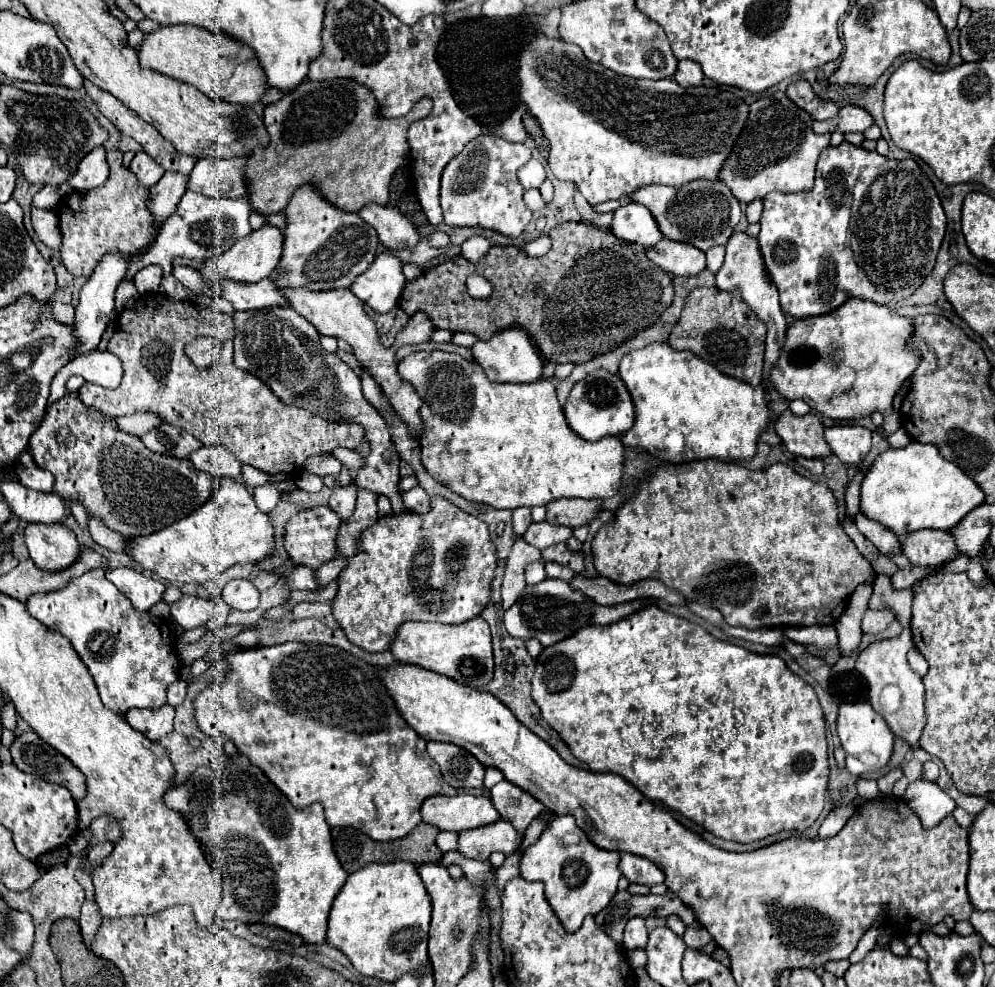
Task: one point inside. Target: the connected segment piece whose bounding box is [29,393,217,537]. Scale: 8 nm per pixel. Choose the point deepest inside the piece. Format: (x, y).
(136, 493)

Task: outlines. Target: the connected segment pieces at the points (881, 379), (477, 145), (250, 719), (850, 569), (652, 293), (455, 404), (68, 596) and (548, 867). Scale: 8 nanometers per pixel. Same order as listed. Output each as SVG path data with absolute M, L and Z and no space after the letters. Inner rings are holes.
M849 299L833 311L833 315L819 315L813 319L797 319L789 331L787 331L787 343L783 347L781 359L777 367L773 369L771 383L777 387L777 391L787 397L789 401L793 399L803 399L809 403L809 407L823 417L829 419L839 419L839 415L855 415L855 399L861 401L861 413L871 415L875 411L881 411L885 415L883 429L885 437L901 427L899 415L893 411L891 401L893 395L899 391L899 387L913 375L921 361L921 353L915 349L907 349L909 337L913 335L913 321L907 317L897 315L891 311L887 305L877 305L873 301L865 299ZM839 367L855 367L853 371L843 371L847 375L839 375Z
M481 135L457 159L451 159L451 163L445 167L441 177L441 207L445 223L451 227L483 227L497 231L501 235L507 235L511 239L519 237L527 223L531 221L531 209L523 203L523 187L517 179L517 169L525 165L531 159L531 149L523 143L511 143L501 137L493 135Z
M293 643L291 647L271 645L271 647L255 647L255 649L239 647L233 651L223 651L219 655L219 659L221 659L221 663L225 663L225 667L213 669L215 677L213 677L211 685L205 691L201 691L201 695L197 695L197 699L193 701L193 721L201 733L213 737L213 729L215 729L225 739L233 741L237 751L241 755L245 755L251 765L259 767L267 775L267 779L271 783L275 783L281 789L281 793L293 803L293 807L305 809L311 803L319 801L325 807L325 819L331 827L355 827L375 841L393 841L393 839L405 837L413 827L417 827L421 823L419 809L421 809L421 803L425 801L425 797L431 797L437 793L445 793L445 795L457 795L459 793L457 789L449 787L445 783L445 779L441 779L441 771L439 771L437 763L425 751L427 741L423 737L419 737L407 725L407 721L401 717L399 709L395 707L395 701L387 693L381 677L377 675L377 667L369 665L367 661L357 659L355 655L351 655L347 651L343 651L339 647L325 645L325 643Z
M705 459L705 461L691 461L682 464L664 464L655 469L649 481L641 483L639 491L633 499L619 511L619 515L613 519L613 523L605 525L593 539L593 559L595 569L599 575L619 583L619 585L633 585L641 579L659 579L667 587L677 589L687 599L693 599L697 603L713 605L721 611L725 621L735 627L747 627L747 629L759 629L759 627L811 627L811 625L835 625L837 619L843 615L847 607L847 599L857 585L873 583L875 571L871 563L857 551L855 543L849 539L849 535L843 531L839 519L837 519L837 505L835 497L829 491L827 485L811 481L799 473L795 473L787 465L771 465L767 469L751 471L739 463L723 463L719 459Z
M563 223L551 229L553 247L543 257L527 257L517 247L491 247L483 259L475 265L461 257L451 257L441 265L421 273L417 279L409 281L401 293L399 307L411 317L413 313L425 313L435 329L449 331L471 331L479 339L491 339L497 331L515 327L523 329L545 361L553 363L587 363L615 347L623 345L637 333L653 325L663 311L673 301L671 277L647 259L645 249L635 243L621 243L609 229L599 229L589 223ZM471 273L481 273L489 283L493 283L493 295L489 299L473 299L467 293L465 279Z
M417 351L405 357L399 363L399 375L413 383L423 399L421 417L425 435L421 437L421 462L437 483L447 485L453 493L495 509L517 509L547 505L557 499L611 499L619 491L625 463L621 439L607 435L597 443L589 443L575 435L565 423L551 381L525 385L493 383L477 363L469 363L461 355L445 351ZM469 473L479 477L477 485L465 481Z
M91 569L71 579L69 585L59 591L31 595L27 599L27 611L49 631L57 631L71 641L95 679L107 709L125 713L131 707L157 709L167 703L167 685L179 679L181 667L169 627L151 613L147 613L145 623L145 615L133 611L129 599L105 579L105 569Z
M563 815L555 817L545 827L539 841L527 847L521 859L521 877L525 881L541 881L545 885L545 897L559 921L569 933L575 933L587 915L595 915L605 909L617 893L617 881L621 879L619 861L619 851L595 847L575 825L575 819L571 815Z

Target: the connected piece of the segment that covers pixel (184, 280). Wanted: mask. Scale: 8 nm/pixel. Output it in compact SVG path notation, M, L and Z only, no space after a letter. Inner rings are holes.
M175 267L173 277L191 291L201 291L201 273L191 267Z

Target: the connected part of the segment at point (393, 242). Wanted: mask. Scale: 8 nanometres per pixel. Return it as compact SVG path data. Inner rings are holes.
M367 203L359 211L359 215L377 231L379 241L391 251L411 249L419 241L417 229L397 209L383 207L377 203Z

